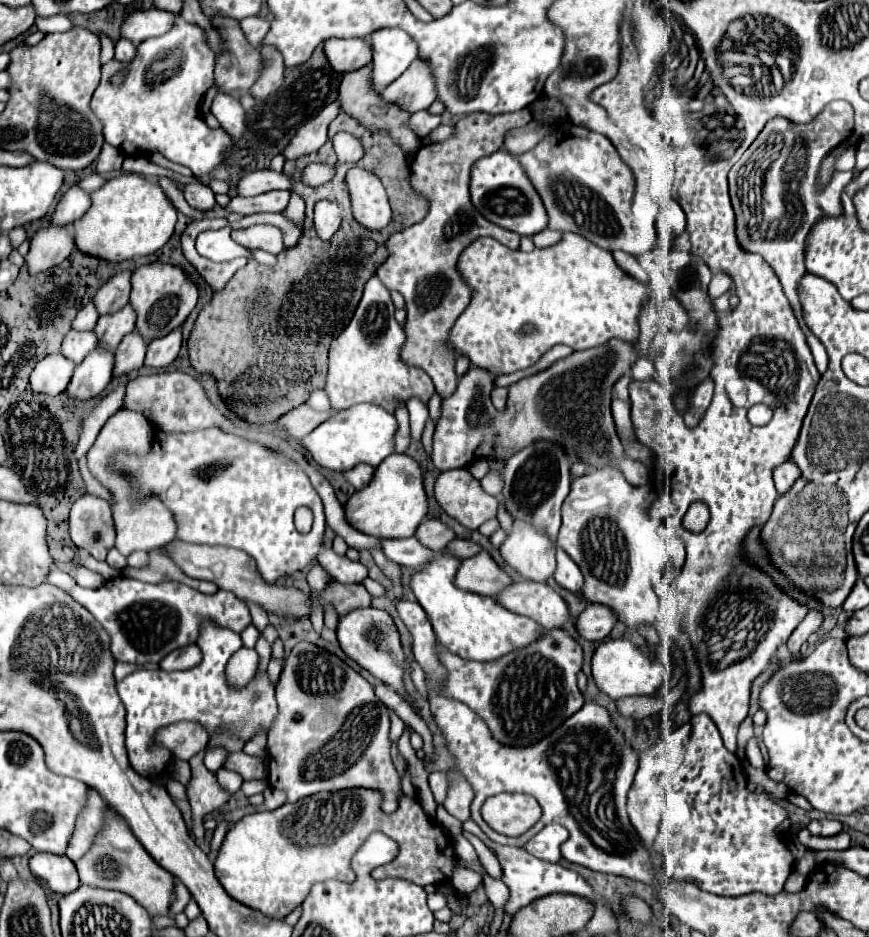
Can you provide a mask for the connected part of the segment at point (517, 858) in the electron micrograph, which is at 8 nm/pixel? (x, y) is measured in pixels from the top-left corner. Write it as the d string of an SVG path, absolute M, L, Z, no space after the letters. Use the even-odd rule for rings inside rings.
M471 819L463 823L463 829L473 833L475 837L479 837L491 851L495 851L499 863L501 863L501 869L503 869L503 883L509 887L511 891L511 897L505 905L505 911L507 913L515 913L519 911L521 907L529 905L533 899L537 897L543 897L543 895L549 895L549 893L573 893L573 895L581 895L581 897L587 897L587 899L593 899L593 889L591 885L575 871L567 869L567 867L561 867L559 863L545 863L533 855L529 855L525 849L521 847L511 847L511 845L499 845L499 843L493 843L491 839L487 839L487 835L481 831L481 827L477 823L473 823Z

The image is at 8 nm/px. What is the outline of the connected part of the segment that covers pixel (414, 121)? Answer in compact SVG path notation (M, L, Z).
M427 110L411 114L409 128L419 137L428 136L432 130L441 124L440 115L431 115Z

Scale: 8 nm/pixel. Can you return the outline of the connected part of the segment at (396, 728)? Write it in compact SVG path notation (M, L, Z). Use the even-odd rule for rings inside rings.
M389 709L389 715L391 715L391 741L397 741L403 733L405 723L399 719L399 715L393 709Z

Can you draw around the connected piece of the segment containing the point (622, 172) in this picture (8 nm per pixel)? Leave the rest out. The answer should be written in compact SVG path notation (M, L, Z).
M559 123L535 149L519 155L519 161L545 203L549 229L573 231L607 251L621 249L641 255L657 247L655 239L643 239L633 225L631 201L635 181L605 135L573 123Z

